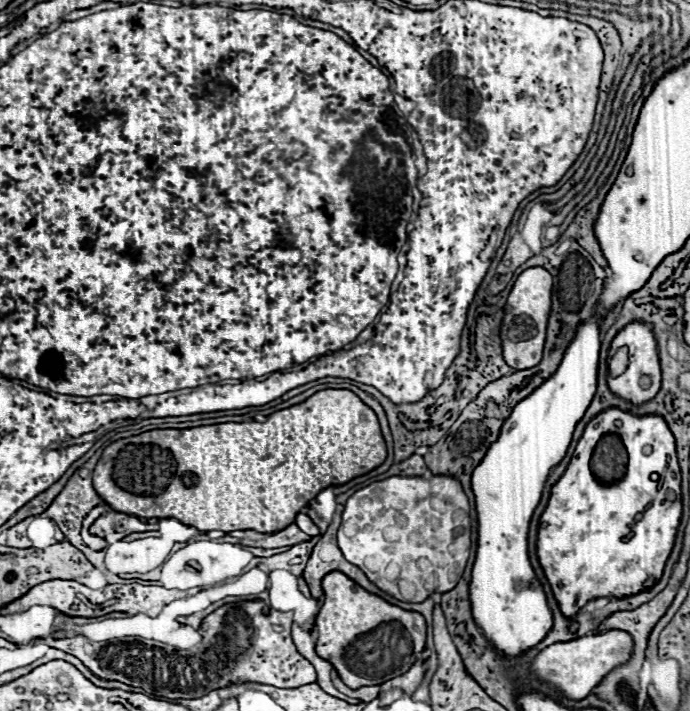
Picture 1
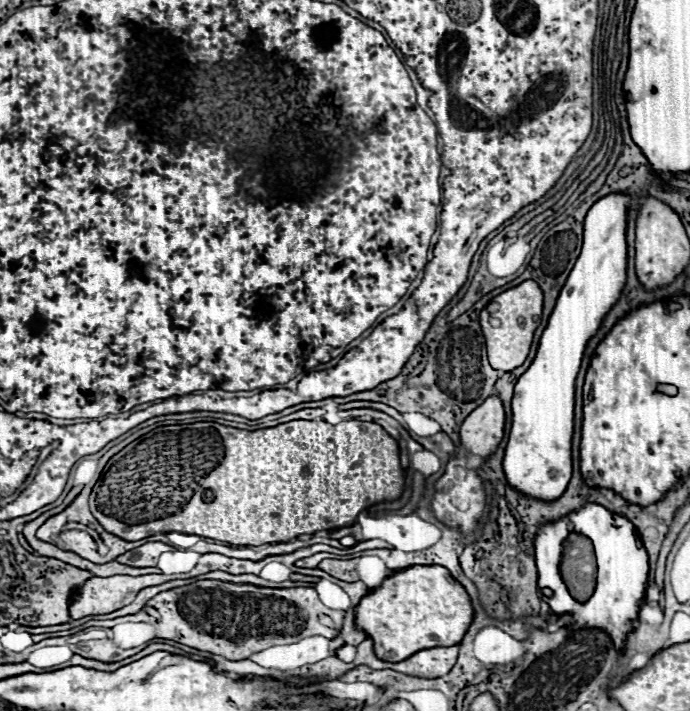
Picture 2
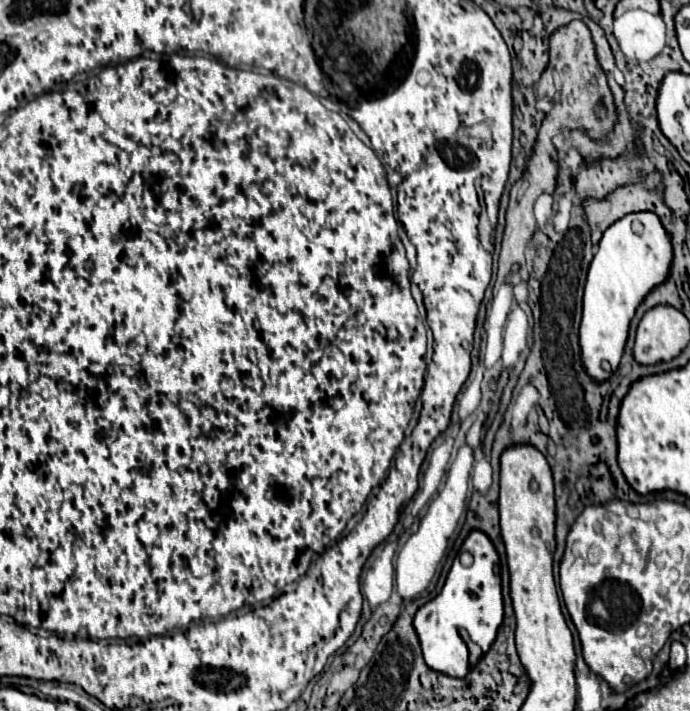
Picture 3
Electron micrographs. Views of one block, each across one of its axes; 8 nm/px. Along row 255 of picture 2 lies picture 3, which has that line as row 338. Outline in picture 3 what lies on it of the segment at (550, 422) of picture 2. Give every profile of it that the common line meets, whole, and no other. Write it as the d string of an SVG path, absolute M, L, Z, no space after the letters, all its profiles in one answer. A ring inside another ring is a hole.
M650 210L626 214L602 234L598 252L594 254L586 278L580 324L582 360L586 362L586 370L590 370L590 376L596 382L610 378L610 374L618 368L628 338L630 320L646 294L650 294L668 278L672 258L672 236L660 218ZM638 224L640 228L634 228ZM604 362L610 364L610 372L602 368Z

